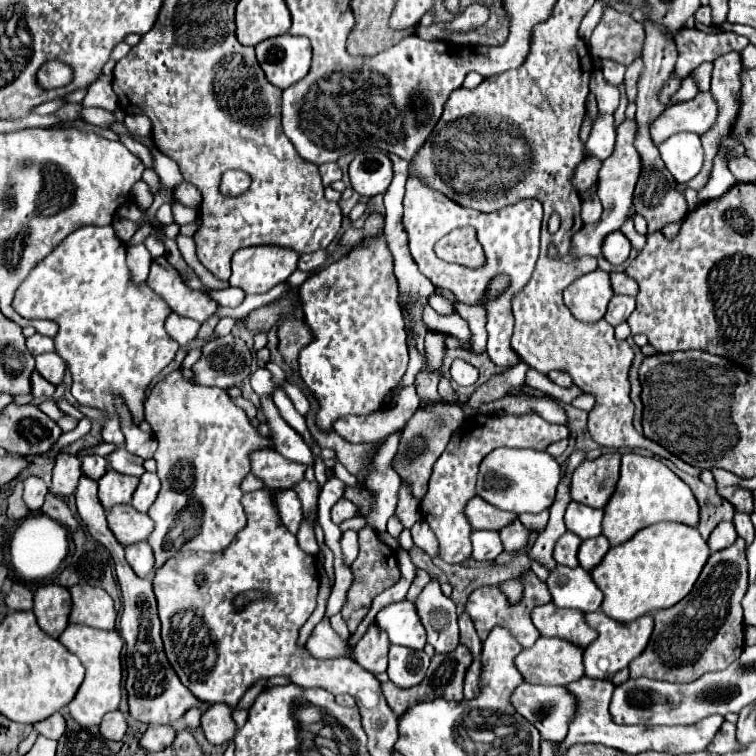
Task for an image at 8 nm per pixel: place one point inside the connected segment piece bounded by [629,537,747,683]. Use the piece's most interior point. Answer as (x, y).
(703, 632)

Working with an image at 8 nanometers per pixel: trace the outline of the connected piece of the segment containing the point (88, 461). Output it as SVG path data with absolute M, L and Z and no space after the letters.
M85 455L81 457L81 463L83 463L83 473L95 481L107 471L107 461L99 455Z

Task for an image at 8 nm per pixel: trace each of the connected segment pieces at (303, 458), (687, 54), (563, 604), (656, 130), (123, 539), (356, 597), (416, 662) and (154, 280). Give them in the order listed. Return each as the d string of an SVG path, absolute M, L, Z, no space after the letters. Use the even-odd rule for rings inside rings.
M261 395L259 401L261 401L261 411L265 415L265 421L271 429L271 441L273 441L277 453L281 453L289 461L313 467L313 455L309 451L309 445L303 441L303 437L295 429L291 429L281 419L277 407L271 401L271 395Z
M683 29L677 35L679 45L679 59L675 65L677 77L687 77L695 67L705 61L715 61L719 55L729 51L743 51L749 41L737 33L721 33L721 35L707 35L699 29Z
M557 565L549 573L547 587L553 603L559 608L578 609L587 613L599 610L603 601L603 593L583 567L571 569Z
M699 93L691 101L683 101L667 107L651 123L651 137L655 145L659 145L667 137L681 131L703 135L715 123L715 117L717 117L717 103L713 101L711 93Z
M115 505L107 511L107 523L111 533L121 545L131 545L145 541L153 531L153 521L149 515L139 513L131 505Z
M365 525L363 529L359 529L359 557L353 561L351 569L353 569L353 583L351 583L351 587L349 587L349 591L347 591L347 597L345 597L345 605L343 605L343 609L341 609L341 615L343 615L343 619L345 619L347 627L349 627L349 631L355 633L357 625L359 625L361 619L367 615L367 611L369 611L369 607L371 607L371 601L373 601L381 591L393 587L393 585L399 581L401 575L399 575L399 565L395 563L395 553L391 551L391 547L387 547L387 545L379 539L377 531L373 531L369 525ZM391 555L393 555L393 565L387 565L387 561L389 561Z
M399 645L389 647L389 669L387 675L397 687L419 685L427 673L429 655L425 651L407 649Z
M167 257L153 259L147 285L179 315L195 317L197 321L211 315L211 303L199 291L193 291L183 283L179 271L167 261Z

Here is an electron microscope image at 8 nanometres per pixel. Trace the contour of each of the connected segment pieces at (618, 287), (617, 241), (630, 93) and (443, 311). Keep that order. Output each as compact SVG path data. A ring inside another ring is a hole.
M611 271L609 273L611 277L611 287L615 293L627 293L627 295L637 295L639 287L633 279L629 279L625 273L619 273L619 271Z
M621 231L609 233L603 239L603 257L609 263L619 265L619 263L623 263L629 257L629 253L631 253L631 243L629 243L629 239Z
M635 59L635 61L626 68L624 85L629 102L634 102L636 99L637 77L639 77L639 73L641 73L641 71L643 71L643 61L641 61L641 59Z
M431 295L429 297L429 305L439 313L439 315L451 315L449 311L451 311L451 303L445 299L445 297L441 297L441 295Z

